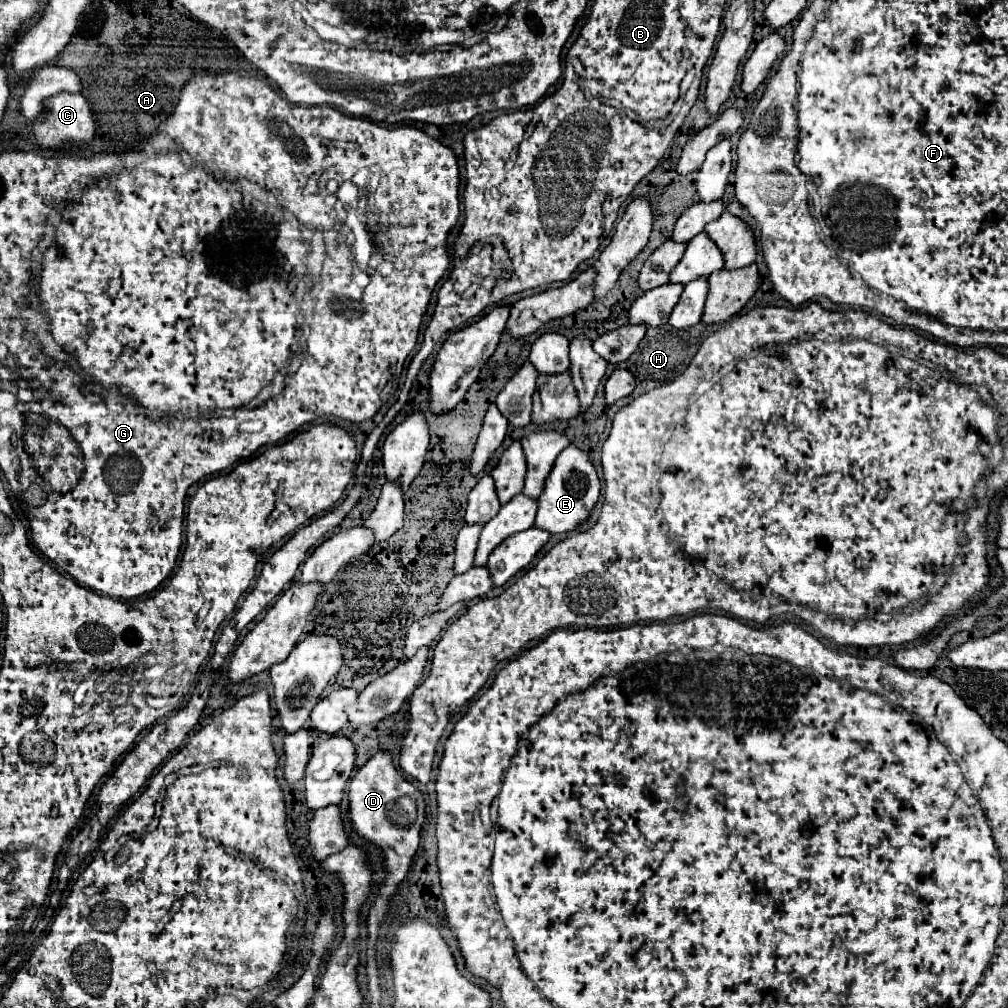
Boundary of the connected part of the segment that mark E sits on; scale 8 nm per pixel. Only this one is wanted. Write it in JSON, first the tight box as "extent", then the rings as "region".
{"extent":[534,445,600,535],"region":[[[568,445],[562,451],[562,455],[558,455],[550,479],[546,479],[546,491],[542,493],[542,499],[538,499],[538,513],[534,527],[544,529],[550,535],[574,531],[578,525],[590,519],[598,499],[600,499],[600,479],[594,465],[590,463],[590,457],[578,447]]]}

